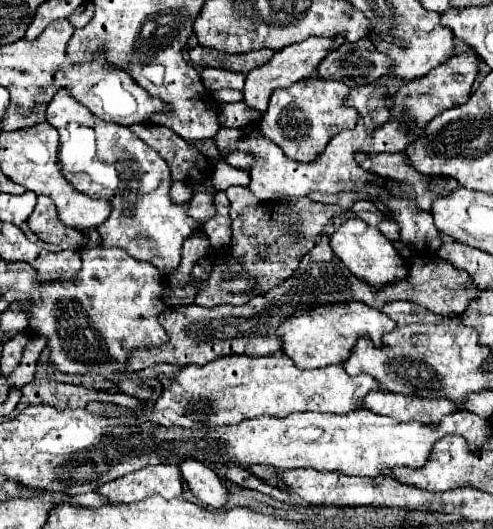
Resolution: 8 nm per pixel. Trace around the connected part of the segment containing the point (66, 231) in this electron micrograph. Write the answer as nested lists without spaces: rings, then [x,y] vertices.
[[[38,196],[34,212],[28,216],[28,226],[42,242],[58,244],[62,250],[82,248],[82,232],[60,222],[56,206],[48,196]]]

